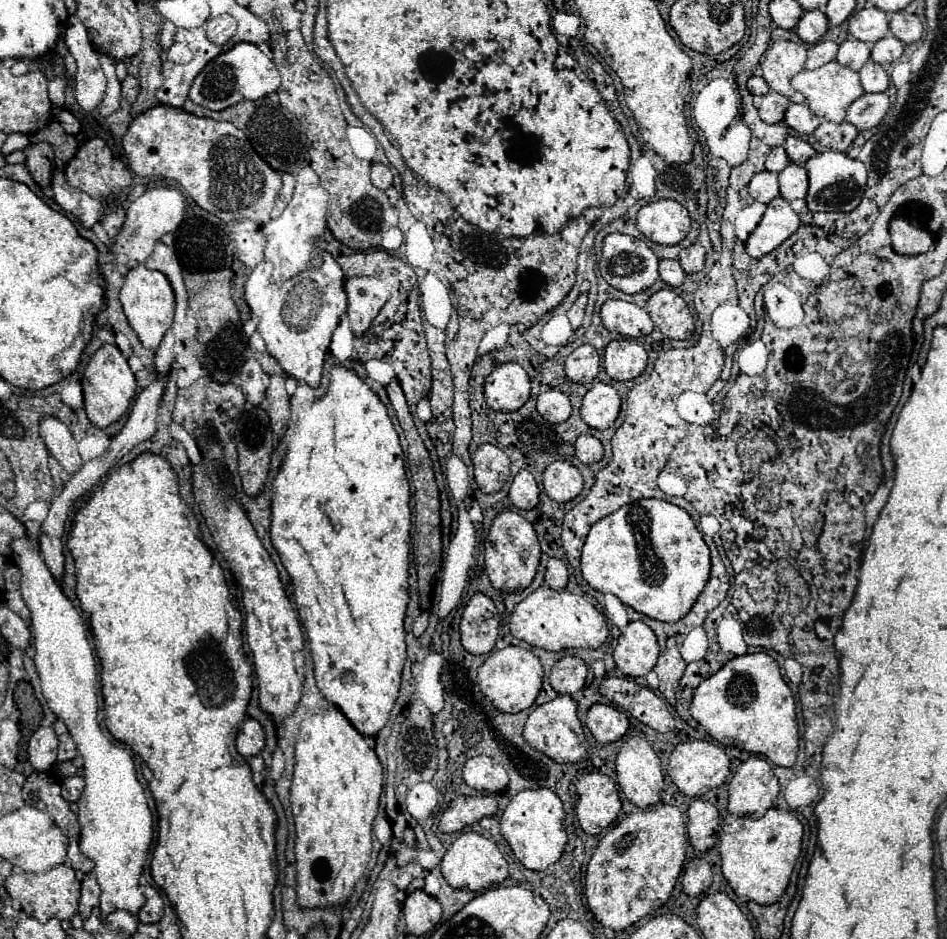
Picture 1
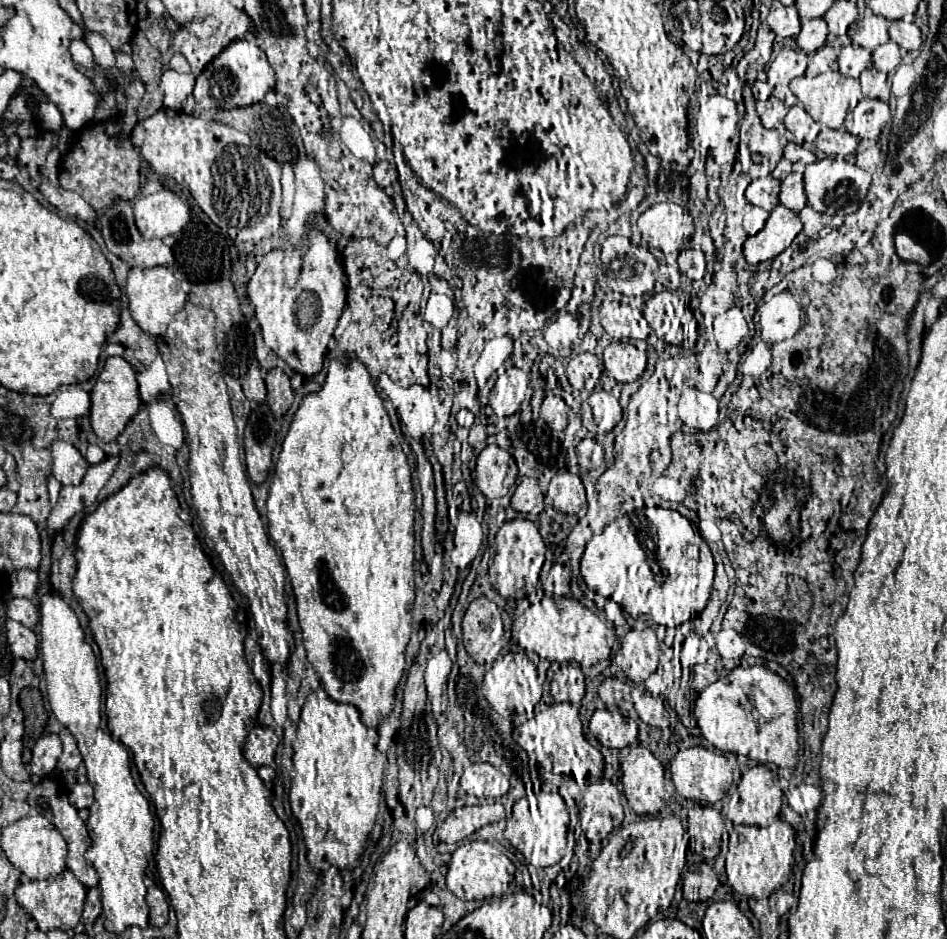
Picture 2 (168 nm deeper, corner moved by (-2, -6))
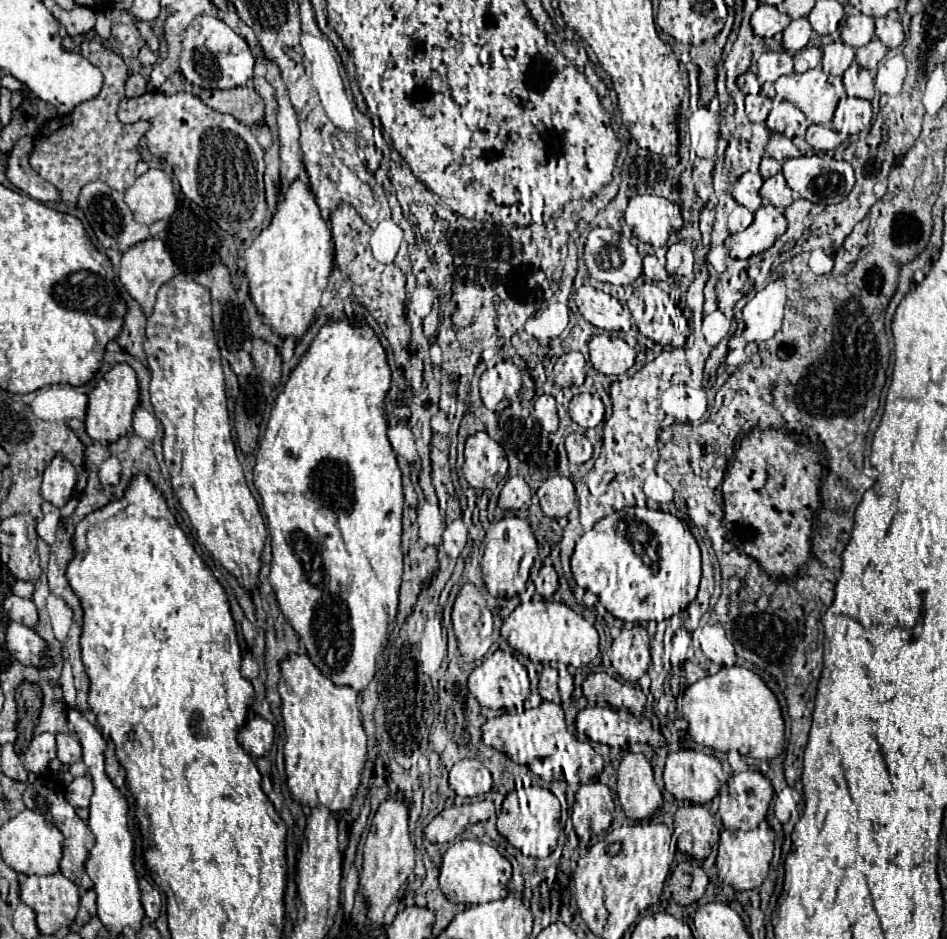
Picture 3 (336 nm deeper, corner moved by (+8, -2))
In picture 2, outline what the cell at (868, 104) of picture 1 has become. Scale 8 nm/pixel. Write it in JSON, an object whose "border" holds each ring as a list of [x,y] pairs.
{"border":[[[859,100],[853,116],[851,134],[859,140],[877,140],[881,128],[889,122],[891,112],[889,106],[881,100]]]}

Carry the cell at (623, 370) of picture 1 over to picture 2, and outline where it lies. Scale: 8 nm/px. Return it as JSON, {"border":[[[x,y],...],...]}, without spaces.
{"border":[[[611,342],[603,352],[605,374],[617,382],[635,382],[645,372],[647,356],[629,342]]]}

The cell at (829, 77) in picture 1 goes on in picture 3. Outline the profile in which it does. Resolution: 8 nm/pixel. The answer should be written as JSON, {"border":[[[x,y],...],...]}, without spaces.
{"border":[[[821,68],[781,76],[775,82],[775,90],[783,100],[795,104],[807,116],[809,124],[829,124],[837,102],[845,94],[843,80],[827,76]]]}

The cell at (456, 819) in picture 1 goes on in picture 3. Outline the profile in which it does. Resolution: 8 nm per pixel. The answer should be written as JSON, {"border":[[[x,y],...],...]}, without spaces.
{"border":[[[455,806],[445,808],[441,814],[437,814],[425,828],[425,838],[431,842],[453,842],[457,836],[463,834],[465,826],[467,826],[467,818],[463,816],[463,812]]]}

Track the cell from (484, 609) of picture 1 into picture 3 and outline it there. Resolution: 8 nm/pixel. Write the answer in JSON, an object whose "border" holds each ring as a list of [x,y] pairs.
{"border":[[[465,584],[453,604],[451,619],[463,660],[479,662],[493,644],[493,616],[481,590]]]}

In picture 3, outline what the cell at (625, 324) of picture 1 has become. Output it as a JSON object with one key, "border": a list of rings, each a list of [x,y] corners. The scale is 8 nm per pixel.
{"border":[[[581,286],[575,292],[575,304],[583,318],[601,330],[623,330],[631,328],[631,316],[623,310],[617,298],[595,290],[591,286]]]}

